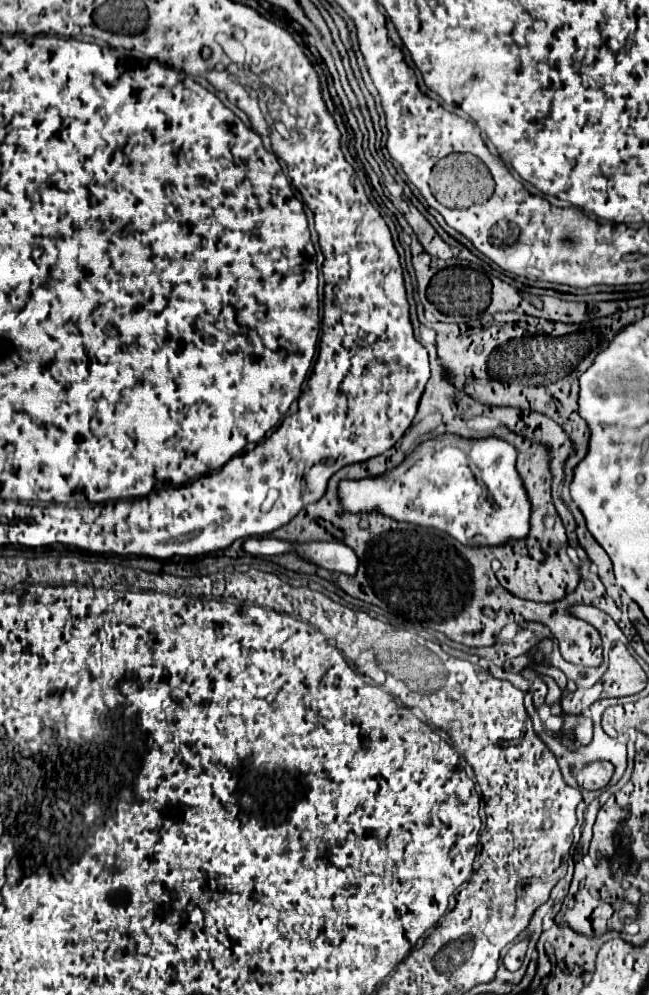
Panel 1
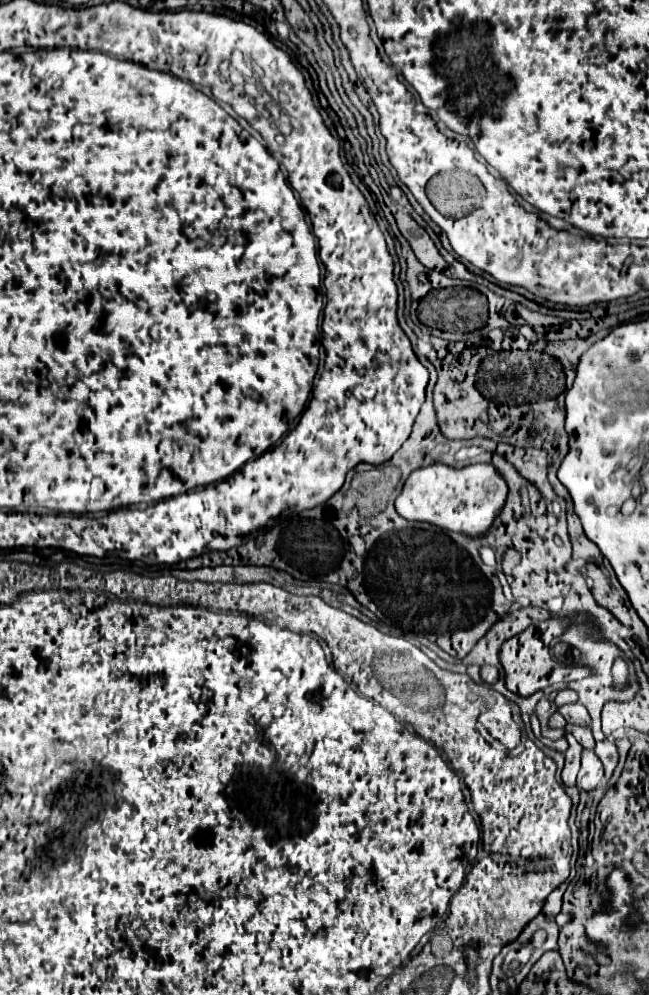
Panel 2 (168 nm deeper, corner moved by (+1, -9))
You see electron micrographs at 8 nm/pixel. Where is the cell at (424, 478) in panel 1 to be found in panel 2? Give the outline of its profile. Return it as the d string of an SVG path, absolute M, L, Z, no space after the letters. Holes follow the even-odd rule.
M436 463L414 471L406 479L402 493L396 499L396 509L412 521L428 521L442 529L482 535L490 529L494 517L504 505L504 499L506 481L490 463L468 465L464 469L452 469L444 463Z

